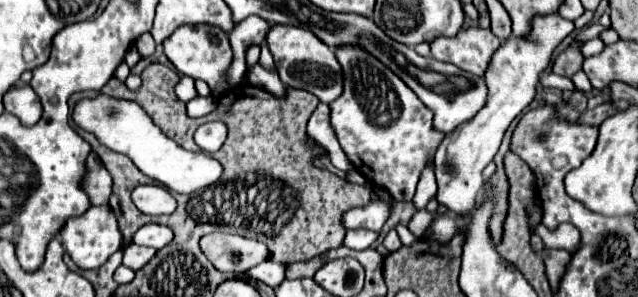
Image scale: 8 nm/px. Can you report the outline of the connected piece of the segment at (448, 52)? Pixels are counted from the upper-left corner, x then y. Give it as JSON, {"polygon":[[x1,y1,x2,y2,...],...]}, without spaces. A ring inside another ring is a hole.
{"polygon":[[479,26,461,28,453,38,435,38,431,42,431,56,441,62,451,62,461,70,483,76,491,54,501,46,499,38,491,30]]}

